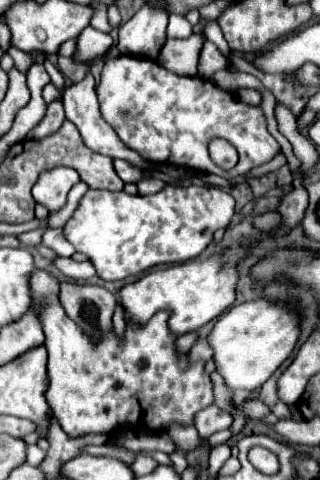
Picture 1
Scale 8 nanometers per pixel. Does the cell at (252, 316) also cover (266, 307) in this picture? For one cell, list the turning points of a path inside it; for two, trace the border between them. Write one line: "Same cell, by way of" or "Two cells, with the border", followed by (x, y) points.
Same cell, by way of (257, 308)

